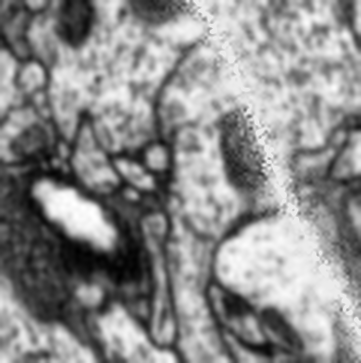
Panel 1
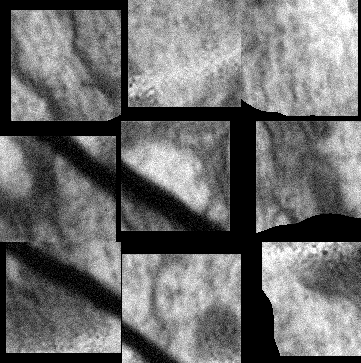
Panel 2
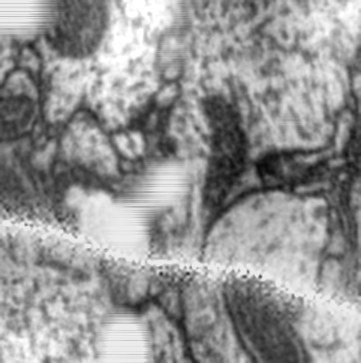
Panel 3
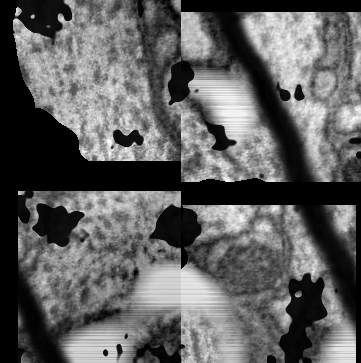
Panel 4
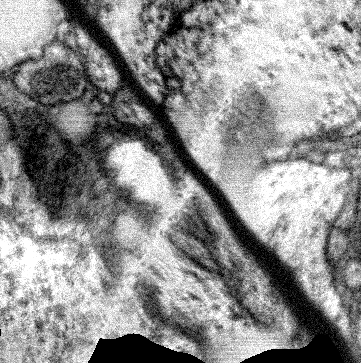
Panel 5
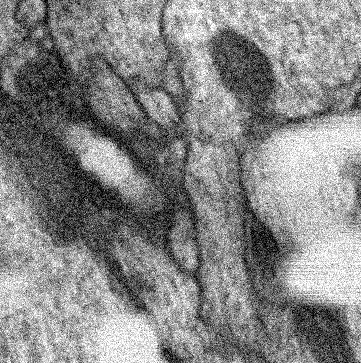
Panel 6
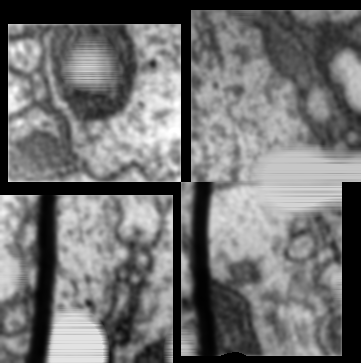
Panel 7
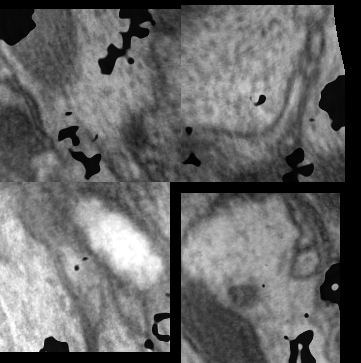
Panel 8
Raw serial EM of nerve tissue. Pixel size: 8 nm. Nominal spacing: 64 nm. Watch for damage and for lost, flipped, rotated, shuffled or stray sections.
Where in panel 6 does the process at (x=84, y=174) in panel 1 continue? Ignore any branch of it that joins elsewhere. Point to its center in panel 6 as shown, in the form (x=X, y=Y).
(x=115, y=106)

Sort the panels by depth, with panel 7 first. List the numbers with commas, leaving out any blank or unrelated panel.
7, 8, 4, 3, 5, 2, 6, 1

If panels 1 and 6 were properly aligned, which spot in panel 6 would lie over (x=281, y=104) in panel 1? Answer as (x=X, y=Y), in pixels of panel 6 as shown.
(x=303, y=47)

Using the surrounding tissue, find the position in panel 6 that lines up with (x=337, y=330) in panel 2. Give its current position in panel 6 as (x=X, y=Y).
(x=71, y=269)

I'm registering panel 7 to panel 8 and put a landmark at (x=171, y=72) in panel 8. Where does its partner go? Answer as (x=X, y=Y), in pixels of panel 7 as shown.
(x=32, y=260)

